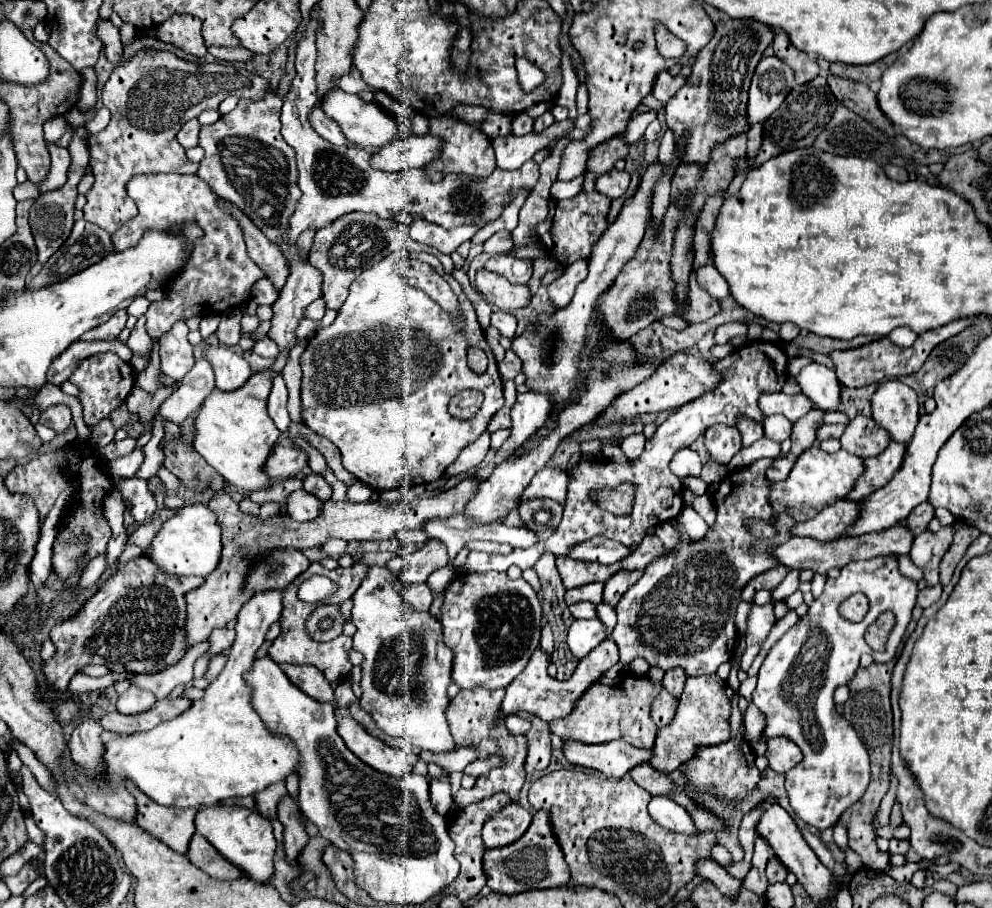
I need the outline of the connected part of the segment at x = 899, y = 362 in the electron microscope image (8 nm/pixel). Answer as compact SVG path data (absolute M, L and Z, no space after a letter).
M959 319L959 321L943 325L939 329L931 329L927 333L919 335L915 345L911 345L907 349L897 347L891 341L887 341L887 337L883 337L879 341L871 341L871 343L867 343L863 347L857 347L857 349L833 351L829 357L831 357L833 365L835 365L839 381L845 387L865 387L865 385L871 385L871 383L877 383L877 381L883 381L883 379L895 379L895 377L903 377L903 375L915 373L925 363L925 359L927 359L927 355L931 353L933 347L937 347L939 343L943 343L945 339L949 339L953 335L961 333L971 323L973 323L973 319Z

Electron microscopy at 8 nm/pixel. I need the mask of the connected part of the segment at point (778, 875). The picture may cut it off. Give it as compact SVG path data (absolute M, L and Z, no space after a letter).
M773 855L771 857L771 861L767 863L767 879L769 879L769 883L777 883L777 881L785 881L785 877L787 877L787 867Z

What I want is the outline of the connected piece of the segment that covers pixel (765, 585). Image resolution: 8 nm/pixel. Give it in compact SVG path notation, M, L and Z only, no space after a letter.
M777 565L777 567L769 569L769 571L757 575L757 577L751 579L751 581L747 583L747 587L743 589L743 593L741 593L743 601L749 601L749 603L751 603L751 601L753 601L753 595L755 595L757 591L761 591L761 589L767 589L767 591L775 589L777 583L781 583L787 573L789 573L789 571L783 569L783 565Z

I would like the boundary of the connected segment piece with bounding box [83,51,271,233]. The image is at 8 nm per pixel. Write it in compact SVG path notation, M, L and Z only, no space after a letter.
M139 51L131 61L121 63L113 69L109 81L103 87L103 105L111 111L109 125L89 137L89 153L91 161L89 167L95 177L95 185L87 193L87 205L83 207L85 221L95 223L103 227L109 233L115 233L123 223L127 223L138 210L133 200L127 196L125 183L139 173L197 173L199 163L193 163L187 159L185 149L177 145L177 131L187 123L189 119L199 117L205 109L217 109L219 103L235 95L237 99L263 99L271 91L271 85L267 79L259 77L257 73L251 73L243 67L235 65L223 65L223 63L191 63L185 59L179 59L171 53L155 53L155 51Z

